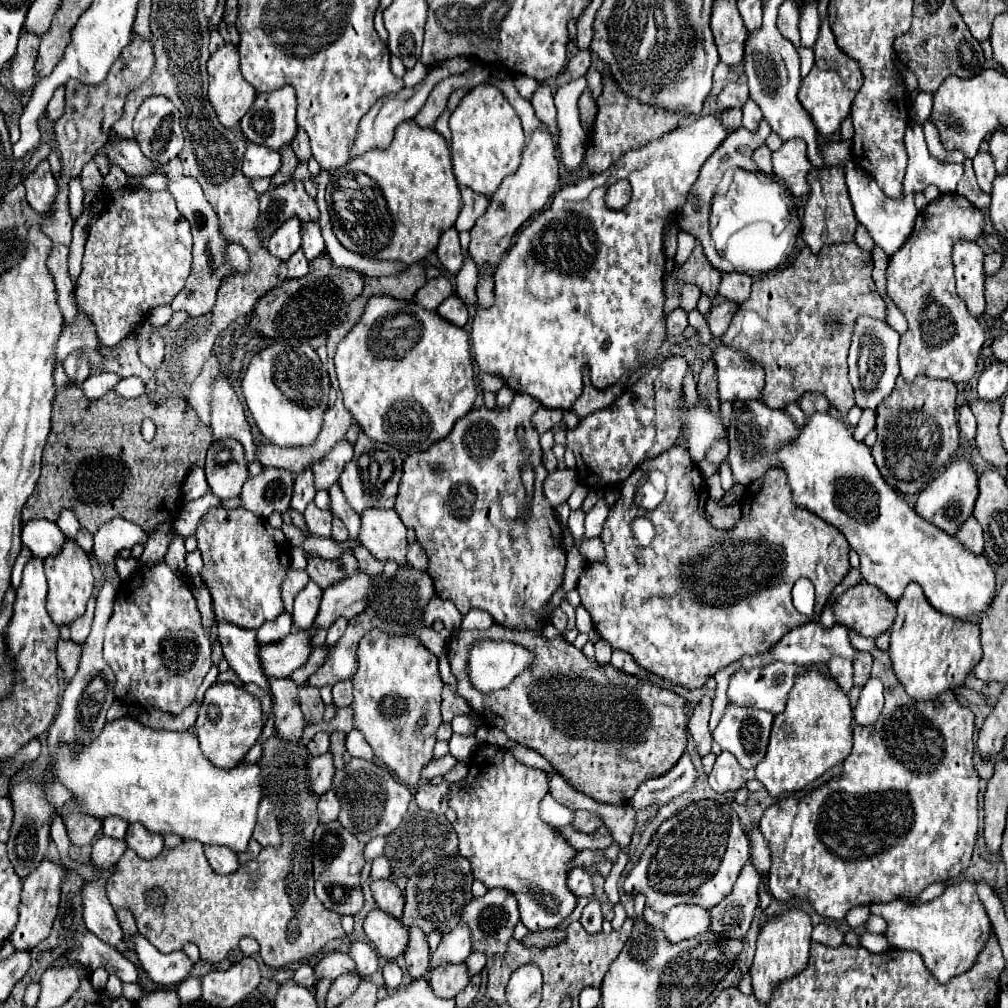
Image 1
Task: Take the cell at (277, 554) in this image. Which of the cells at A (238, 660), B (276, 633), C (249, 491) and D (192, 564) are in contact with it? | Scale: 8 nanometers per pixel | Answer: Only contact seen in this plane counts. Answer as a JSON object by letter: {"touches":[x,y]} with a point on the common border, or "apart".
{"A":{"touches":[237,625]},"B":{"touches":[270,620]},"C":{"touches":[253,513]},"D":{"touches":[202,560]}}

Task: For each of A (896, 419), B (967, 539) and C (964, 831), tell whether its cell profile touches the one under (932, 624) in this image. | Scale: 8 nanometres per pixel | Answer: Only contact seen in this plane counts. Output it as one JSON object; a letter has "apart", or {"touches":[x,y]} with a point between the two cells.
{"A":"apart","B":"apart","C":{"touches":[921,699]}}

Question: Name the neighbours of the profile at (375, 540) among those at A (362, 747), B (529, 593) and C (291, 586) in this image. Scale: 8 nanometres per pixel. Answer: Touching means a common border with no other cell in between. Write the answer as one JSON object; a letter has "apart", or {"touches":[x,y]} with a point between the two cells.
{"A":"apart","B":{"touches":[400,518]},"C":"apart"}

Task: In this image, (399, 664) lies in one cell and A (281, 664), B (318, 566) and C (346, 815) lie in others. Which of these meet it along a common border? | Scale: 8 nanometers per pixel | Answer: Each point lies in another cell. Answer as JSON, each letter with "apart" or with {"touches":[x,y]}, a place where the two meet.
{"A":"apart","B":"apart","C":{"touches":[393,773]}}

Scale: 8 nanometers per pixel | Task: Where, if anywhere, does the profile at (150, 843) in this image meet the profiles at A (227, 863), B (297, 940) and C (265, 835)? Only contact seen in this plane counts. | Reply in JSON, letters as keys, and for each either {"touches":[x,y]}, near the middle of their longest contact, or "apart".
{"A":"apart","B":{"touches":[143,857]},"C":"apart"}

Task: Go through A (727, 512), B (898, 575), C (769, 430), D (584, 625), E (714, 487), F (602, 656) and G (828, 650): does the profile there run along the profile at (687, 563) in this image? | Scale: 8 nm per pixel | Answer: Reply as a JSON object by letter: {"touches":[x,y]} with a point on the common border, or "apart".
{"A":{"touches":[718,528]},"B":{"touches":[812,511]},"C":{"touches":[763,475]},"D":{"touches":[588,613]},"E":{"touches":[707,488]},"F":{"touches":[607,642]},"G":{"touches":[787,632]}}

